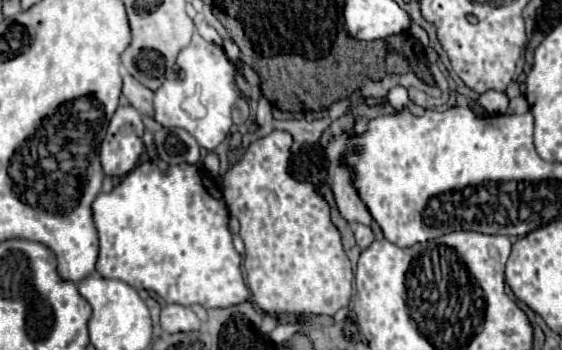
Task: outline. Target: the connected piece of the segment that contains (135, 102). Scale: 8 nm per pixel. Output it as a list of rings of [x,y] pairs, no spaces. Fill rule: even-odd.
[[[131,75],[123,77],[123,95],[141,115],[153,117],[153,91],[141,85],[135,77]]]

